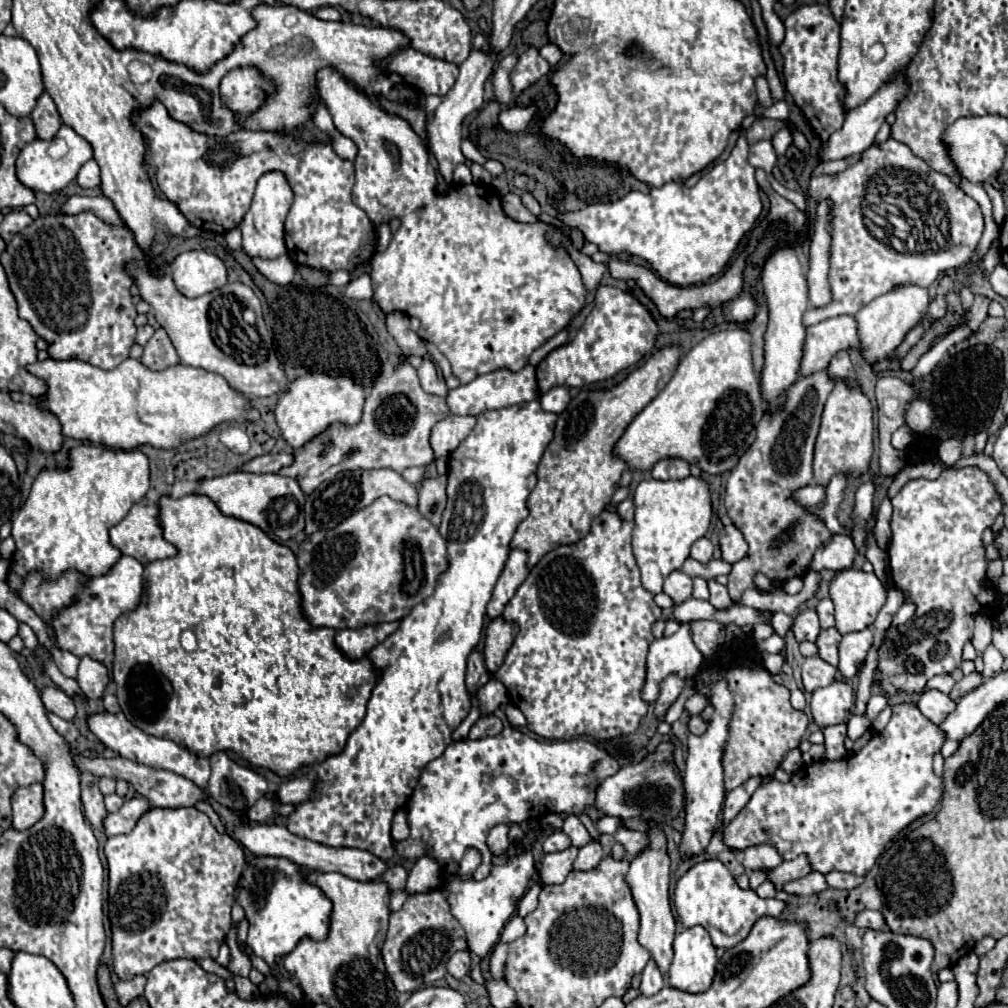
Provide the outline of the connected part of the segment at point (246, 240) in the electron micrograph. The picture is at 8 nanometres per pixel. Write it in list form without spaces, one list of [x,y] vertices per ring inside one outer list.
[[[277,170],[265,172],[257,180],[257,188],[255,188],[255,194],[253,194],[253,204],[251,204],[249,212],[245,214],[245,218],[239,224],[239,228],[243,230],[243,250],[251,258],[261,256],[261,258],[273,260],[273,258],[279,258],[279,256],[287,254],[283,224],[285,224],[285,216],[291,208],[291,202],[293,202],[293,190],[291,190],[283,172],[277,172]]]

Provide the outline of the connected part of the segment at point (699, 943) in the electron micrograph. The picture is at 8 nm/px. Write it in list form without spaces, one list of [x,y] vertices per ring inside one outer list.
[[[703,926],[679,932],[673,940],[673,962],[669,966],[669,984],[685,992],[705,992],[715,976],[715,946]]]

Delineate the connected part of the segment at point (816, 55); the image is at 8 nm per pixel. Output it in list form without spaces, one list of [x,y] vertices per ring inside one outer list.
[[[801,6],[785,20],[785,40],[781,50],[783,74],[787,82],[787,92],[793,96],[795,104],[801,108],[813,130],[821,138],[829,138],[845,122],[845,86],[837,78],[837,58],[839,58],[839,24],[827,6]]]

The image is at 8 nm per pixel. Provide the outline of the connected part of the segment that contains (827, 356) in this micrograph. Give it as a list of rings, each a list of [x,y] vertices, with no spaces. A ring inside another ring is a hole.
[[[837,316],[809,326],[803,342],[799,378],[827,368],[835,352],[849,348],[859,348],[853,316]]]

